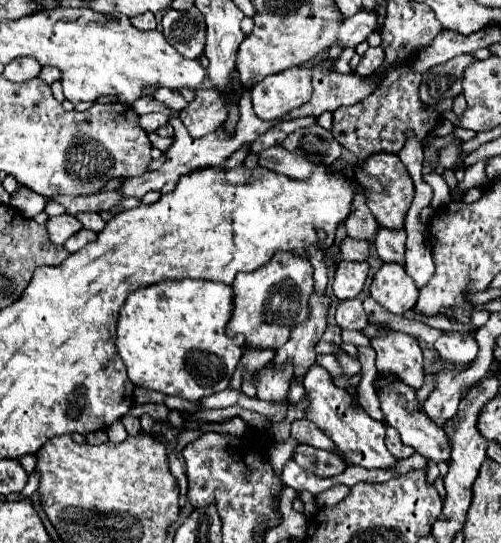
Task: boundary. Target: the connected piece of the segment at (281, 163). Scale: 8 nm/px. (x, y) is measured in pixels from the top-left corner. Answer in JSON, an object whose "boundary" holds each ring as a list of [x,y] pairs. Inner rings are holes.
{"boundary":[[[281,147],[265,149],[265,153],[259,155],[259,165],[265,169],[271,169],[275,173],[281,173],[289,179],[309,179],[313,173],[313,163],[303,159],[301,155],[289,153]]]}

